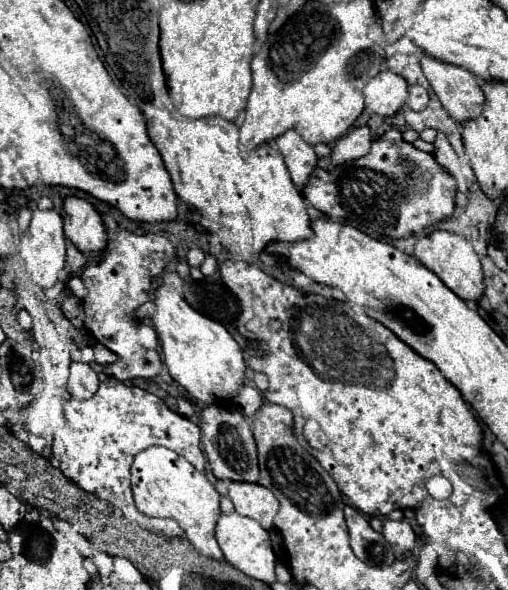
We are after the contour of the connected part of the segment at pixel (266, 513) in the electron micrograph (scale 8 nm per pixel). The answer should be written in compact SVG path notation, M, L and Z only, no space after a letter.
M230 482L228 498L238 514L254 518L264 530L270 530L278 512L278 500L274 494L256 482Z

